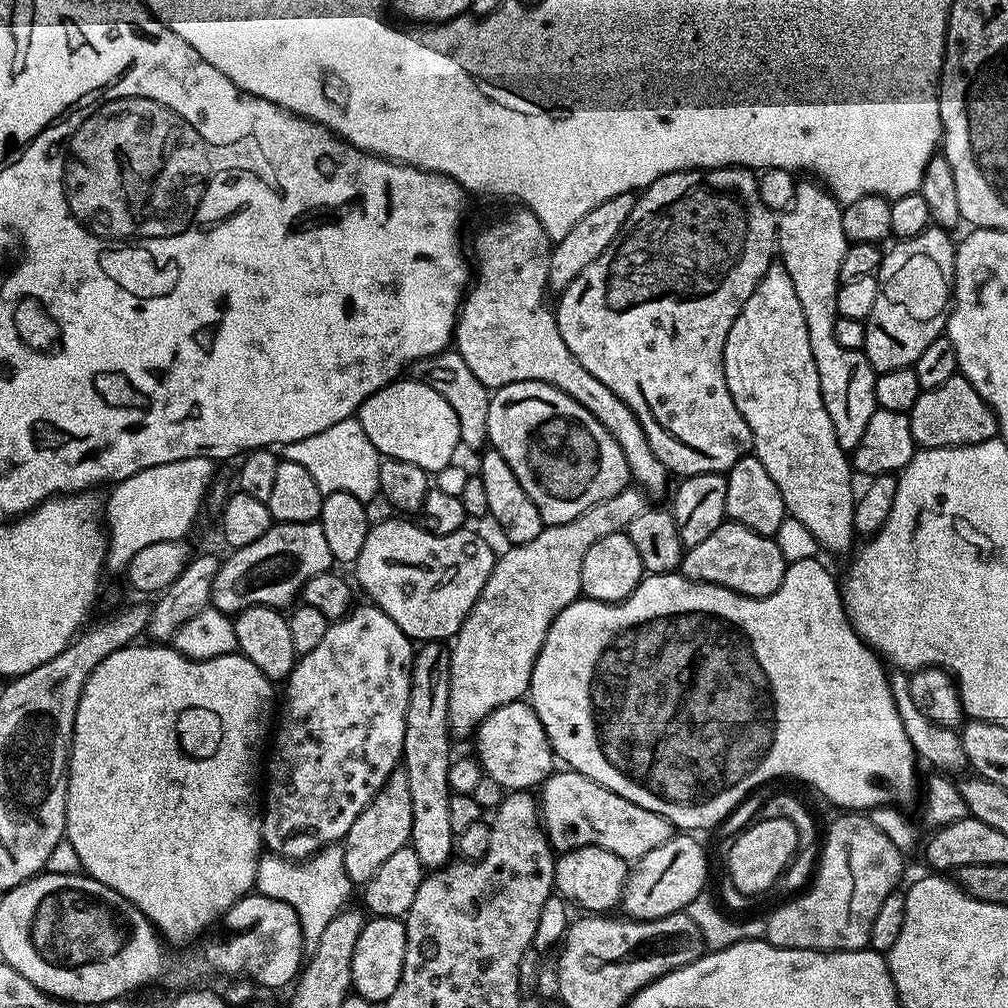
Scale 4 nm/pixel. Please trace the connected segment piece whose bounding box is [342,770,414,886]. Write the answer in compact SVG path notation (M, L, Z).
M397 770L390 774L378 790L378 794L358 814L358 819L354 821L354 826L344 835L342 847L344 849L344 865L346 874L352 879L353 885L363 886L378 874L378 870L393 856L398 850L409 847L412 838L412 823L414 814L410 806L410 782L406 780L403 770Z

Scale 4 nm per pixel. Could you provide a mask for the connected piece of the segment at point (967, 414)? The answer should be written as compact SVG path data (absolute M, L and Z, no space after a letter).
M959 374L946 378L946 382L942 382L942 386L923 389L907 414L910 422L910 434L914 434L920 448L961 448L967 444L997 439L1000 430L994 410L980 397L978 390L974 390L974 386L970 386L967 378Z

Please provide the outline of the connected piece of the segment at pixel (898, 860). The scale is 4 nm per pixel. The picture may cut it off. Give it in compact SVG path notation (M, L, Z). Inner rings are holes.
M840 814L840 817L833 822L828 828L828 837L824 840L824 853L820 856L820 869L816 872L816 881L812 884L809 892L801 894L797 900L792 900L789 904L784 904L772 917L767 917L768 933L766 939L768 943L778 946L779 948L812 948L815 952L858 952L868 948L868 939L870 938L870 926L874 926L874 917L878 915L878 910L882 906L882 902L886 902L886 898L891 892L897 891L900 875L904 872L904 860L900 849L894 846L894 842L890 842L890 838L886 838L886 834L882 834L882 830L878 830L878 826L874 826L874 822L864 814Z

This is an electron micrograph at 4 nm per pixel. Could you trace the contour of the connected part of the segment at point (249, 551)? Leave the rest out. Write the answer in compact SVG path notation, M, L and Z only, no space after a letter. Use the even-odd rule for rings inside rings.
M318 522L273 523L272 528L266 530L262 538L258 538L258 542L231 549L227 554L228 557L224 556L219 561L213 582L211 607L229 614L241 612L250 606L287 609L293 603L292 598L303 593L310 578L329 571L334 564L330 546L326 543L326 534L322 534L322 526Z

